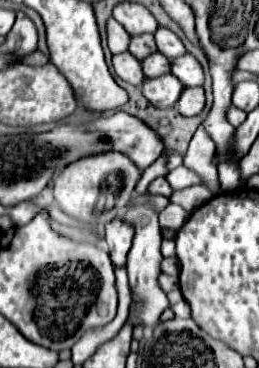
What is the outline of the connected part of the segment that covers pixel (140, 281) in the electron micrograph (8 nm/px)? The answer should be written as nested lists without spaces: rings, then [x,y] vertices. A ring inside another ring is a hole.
[[[134,205],[122,219],[132,223],[136,229],[134,243],[132,243],[132,249],[128,251],[128,261],[126,261],[128,283],[130,283],[130,291],[132,291],[132,305],[130,305],[128,321],[132,321],[132,327],[136,327],[136,325],[154,327],[154,325],[158,325],[162,311],[168,309],[166,293],[158,285],[160,261],[162,261],[162,255],[160,255],[162,235],[160,235],[160,225],[158,225],[158,213],[150,205]]]

